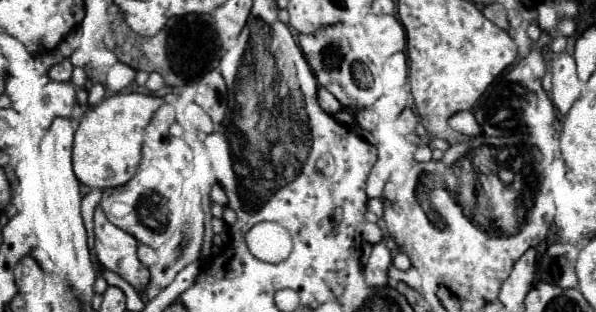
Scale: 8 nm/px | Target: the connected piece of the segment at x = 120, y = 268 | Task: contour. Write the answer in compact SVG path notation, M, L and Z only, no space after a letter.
M99 207L95 209L97 263L101 269L123 277L137 293L143 293L149 285L149 269L137 259L137 245L133 235L115 227Z

